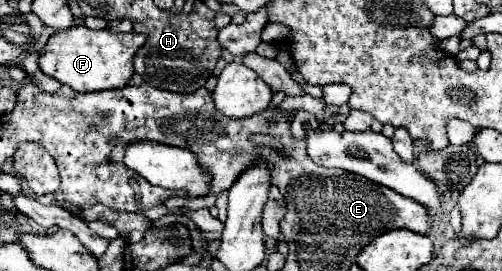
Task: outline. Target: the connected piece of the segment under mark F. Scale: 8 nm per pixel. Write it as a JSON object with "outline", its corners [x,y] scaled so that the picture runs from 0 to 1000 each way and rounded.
{"outline":[[[143,96],[127,118],[112,118],[96,162],[92,192],[80,207],[80,258],[120,310],[139,317],[151,339],[195,339],[227,332],[259,310],[267,244],[263,221],[275,177],[291,155],[287,125],[223,125],[207,111],[175,111],[171,96]]]}

